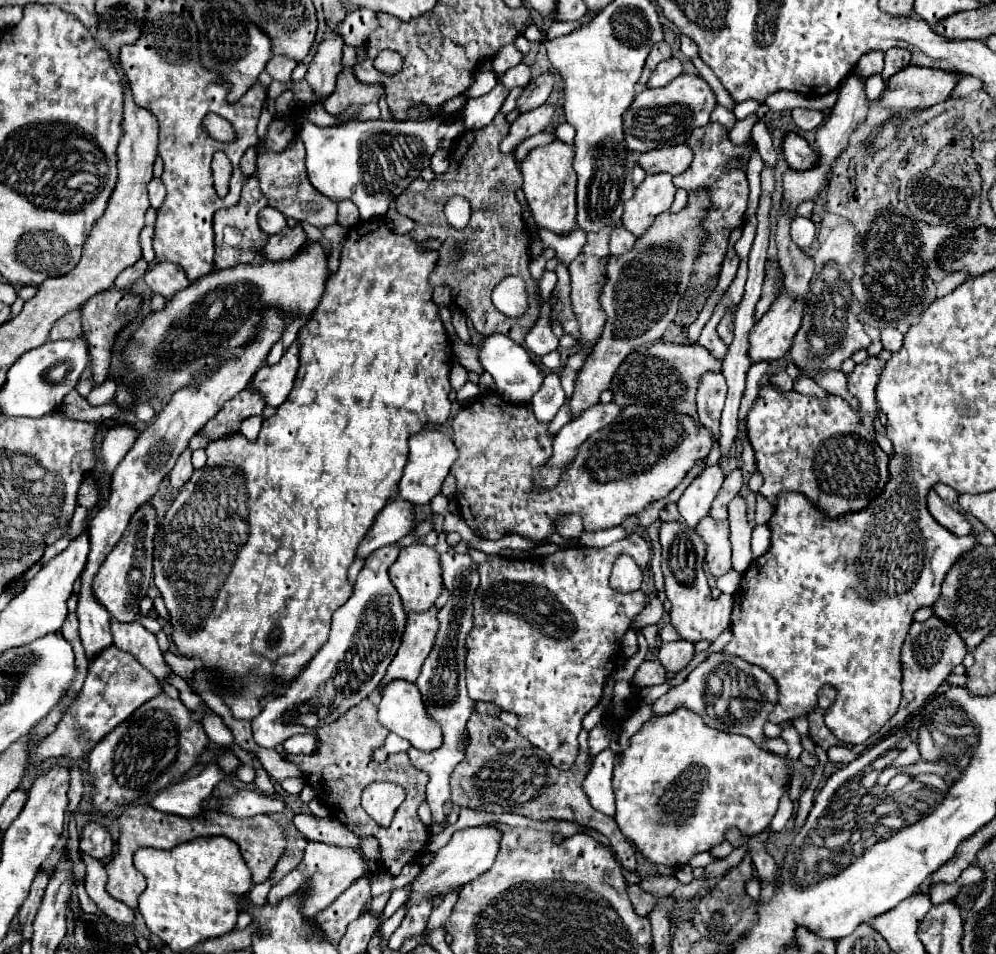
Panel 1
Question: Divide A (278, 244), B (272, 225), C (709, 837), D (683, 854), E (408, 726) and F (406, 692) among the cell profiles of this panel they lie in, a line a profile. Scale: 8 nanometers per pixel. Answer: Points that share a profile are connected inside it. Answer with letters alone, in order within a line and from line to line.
A
B
C D
E F

